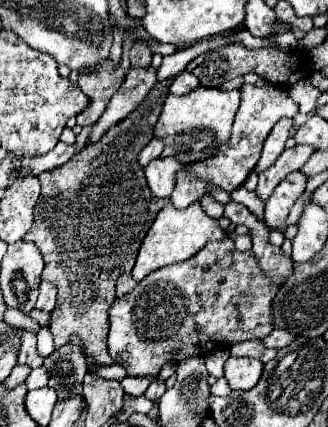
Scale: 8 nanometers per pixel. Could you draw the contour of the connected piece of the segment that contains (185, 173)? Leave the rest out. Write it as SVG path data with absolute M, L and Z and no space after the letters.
M243 84L239 92L241 92L241 106L237 110L237 116L233 122L233 132L229 136L227 144L221 146L213 156L209 156L201 162L191 162L187 166L183 164L183 168L177 170L175 188L171 192L171 202L175 208L187 208L193 202L201 200L205 194L211 194L209 186L217 186L225 192L233 192L235 188L243 186L243 182L247 180L247 176L259 162L263 142L265 142L267 134L273 130L273 126L281 118L293 118L299 112L297 102L291 100L291 96L287 94L285 88L263 88L263 86Z

